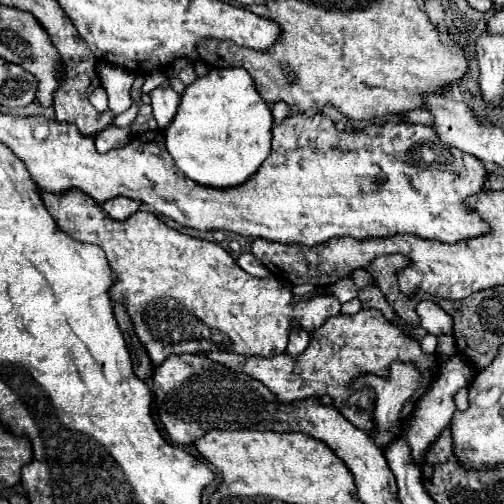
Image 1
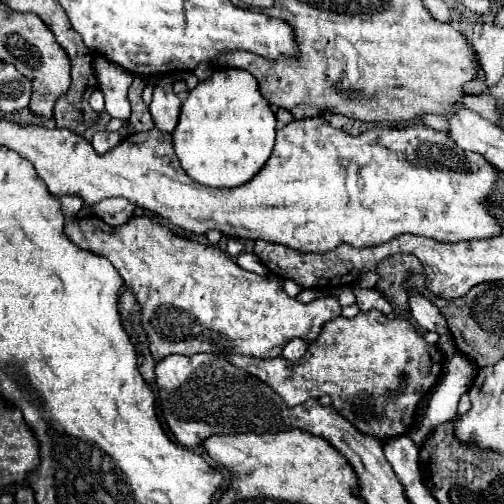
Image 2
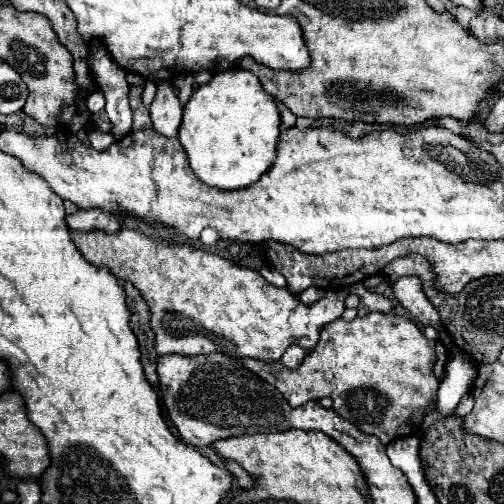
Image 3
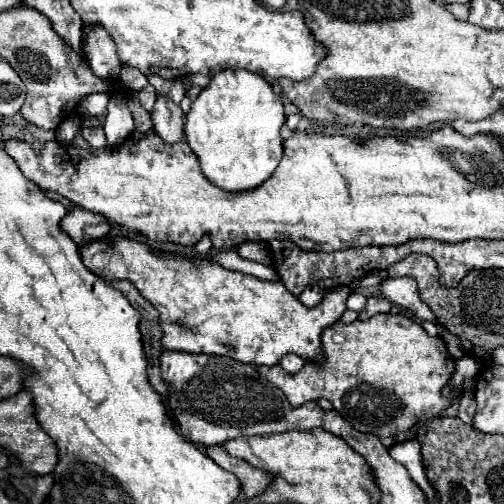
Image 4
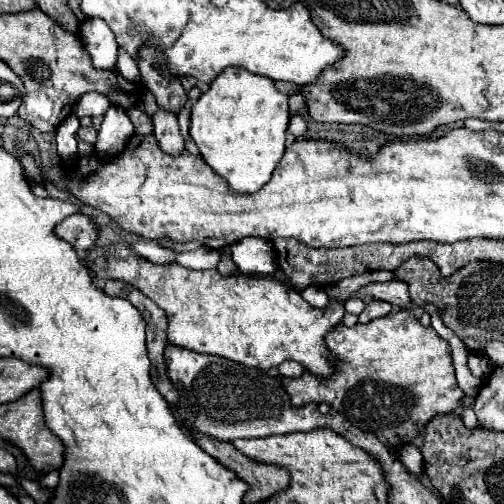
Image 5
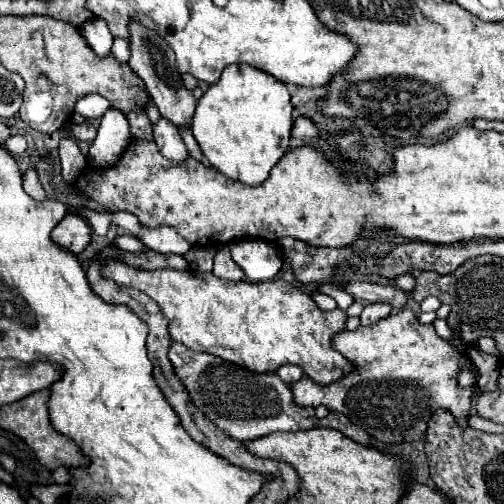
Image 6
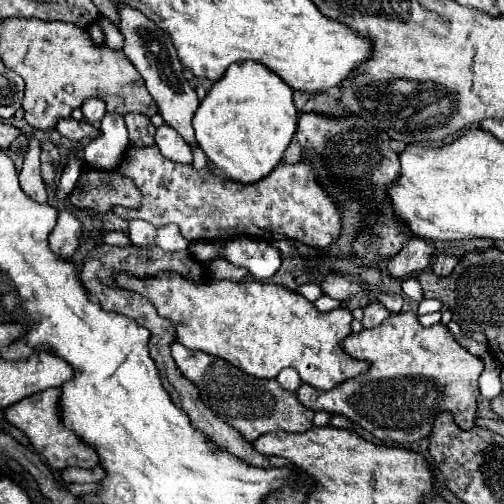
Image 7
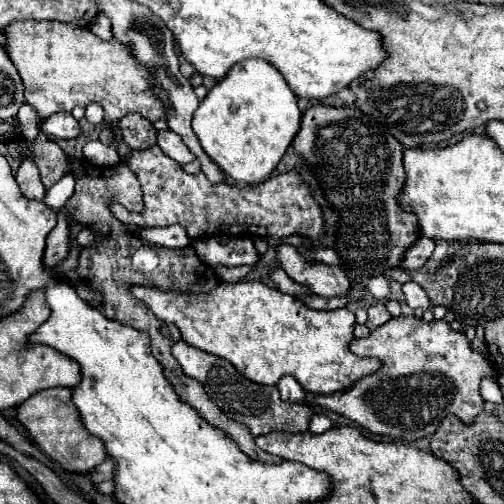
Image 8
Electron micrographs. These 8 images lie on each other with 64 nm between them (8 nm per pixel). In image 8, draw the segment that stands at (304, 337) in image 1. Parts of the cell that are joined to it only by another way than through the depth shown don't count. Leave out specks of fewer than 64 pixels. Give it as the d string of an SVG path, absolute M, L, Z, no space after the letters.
M284 376L278 384L278 390L280 390L280 398L284 402L306 404L306 392L296 384L296 380L292 380L292 376Z

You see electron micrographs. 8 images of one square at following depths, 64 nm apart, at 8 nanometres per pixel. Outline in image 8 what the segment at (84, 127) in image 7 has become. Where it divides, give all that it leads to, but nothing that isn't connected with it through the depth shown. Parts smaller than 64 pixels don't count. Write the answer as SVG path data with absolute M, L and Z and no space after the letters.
M58 112L58 114L50 116L46 122L42 122L40 130L44 134L52 134L56 138L76 138L80 134L80 124L78 124L78 120L74 120L72 114Z

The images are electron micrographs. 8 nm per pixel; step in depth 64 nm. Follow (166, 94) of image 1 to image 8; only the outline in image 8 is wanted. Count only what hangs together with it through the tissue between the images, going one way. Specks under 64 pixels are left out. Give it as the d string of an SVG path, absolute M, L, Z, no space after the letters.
M172 130L158 132L158 146L162 148L162 152L166 156L170 156L172 160L176 160L182 166L194 160L192 152L186 148L186 144L180 140L180 136L176 136L176 132L172 132Z

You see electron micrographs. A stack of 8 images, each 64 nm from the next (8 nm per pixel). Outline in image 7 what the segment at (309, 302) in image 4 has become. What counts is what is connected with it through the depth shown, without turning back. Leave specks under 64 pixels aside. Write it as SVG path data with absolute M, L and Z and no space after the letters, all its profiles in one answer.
M329 296L318 298L318 300L314 302L314 306L316 306L320 312L330 312L330 310L336 310L340 304L342 304L340 300L334 300L334 298L330 298Z

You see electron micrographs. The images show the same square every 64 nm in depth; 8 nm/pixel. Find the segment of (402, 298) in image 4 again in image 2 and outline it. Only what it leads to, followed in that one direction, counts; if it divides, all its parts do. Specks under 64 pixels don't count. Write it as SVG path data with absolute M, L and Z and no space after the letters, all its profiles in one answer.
M408 290L408 306L410 306L410 312L412 312L414 320L424 330L434 330L438 334L448 334L446 318L440 314L440 310L432 302L428 302L416 290Z

